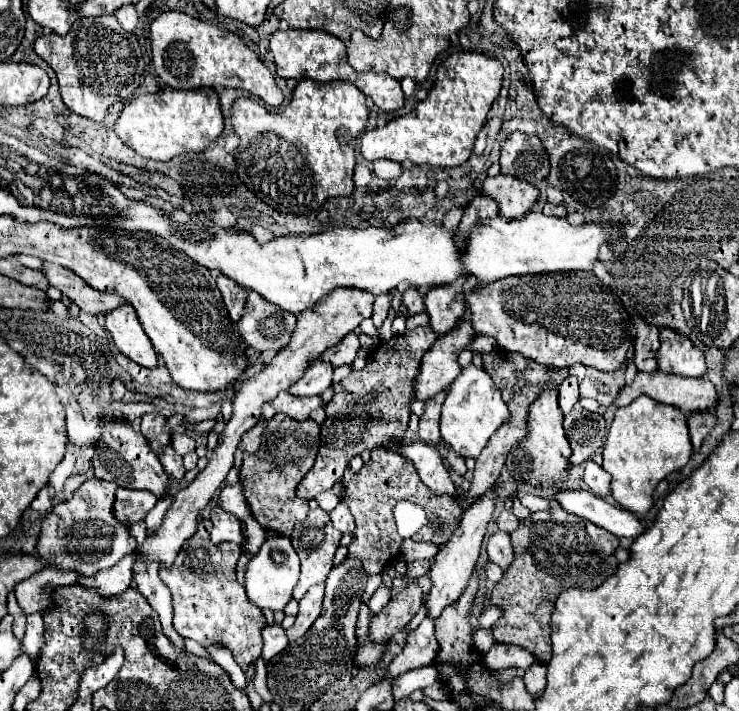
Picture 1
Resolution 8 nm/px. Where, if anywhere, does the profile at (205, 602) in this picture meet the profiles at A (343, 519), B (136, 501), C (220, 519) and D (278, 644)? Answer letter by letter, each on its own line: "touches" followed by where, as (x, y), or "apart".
A: apart
B: apart
C: touches (224, 541)
D: touches (262, 641)

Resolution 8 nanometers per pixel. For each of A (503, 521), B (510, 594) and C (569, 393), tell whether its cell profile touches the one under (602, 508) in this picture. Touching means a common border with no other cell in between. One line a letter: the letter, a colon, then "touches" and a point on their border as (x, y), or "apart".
A: apart
B: touches (587, 520)
C: apart

